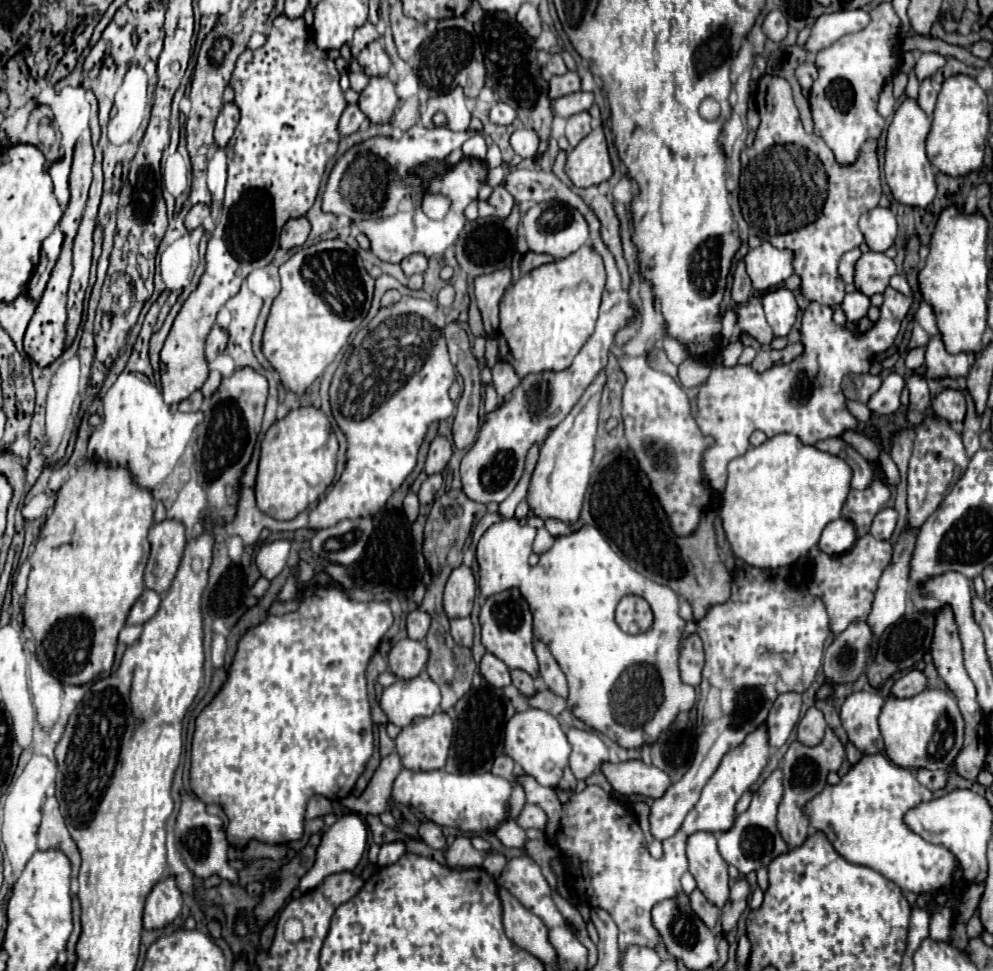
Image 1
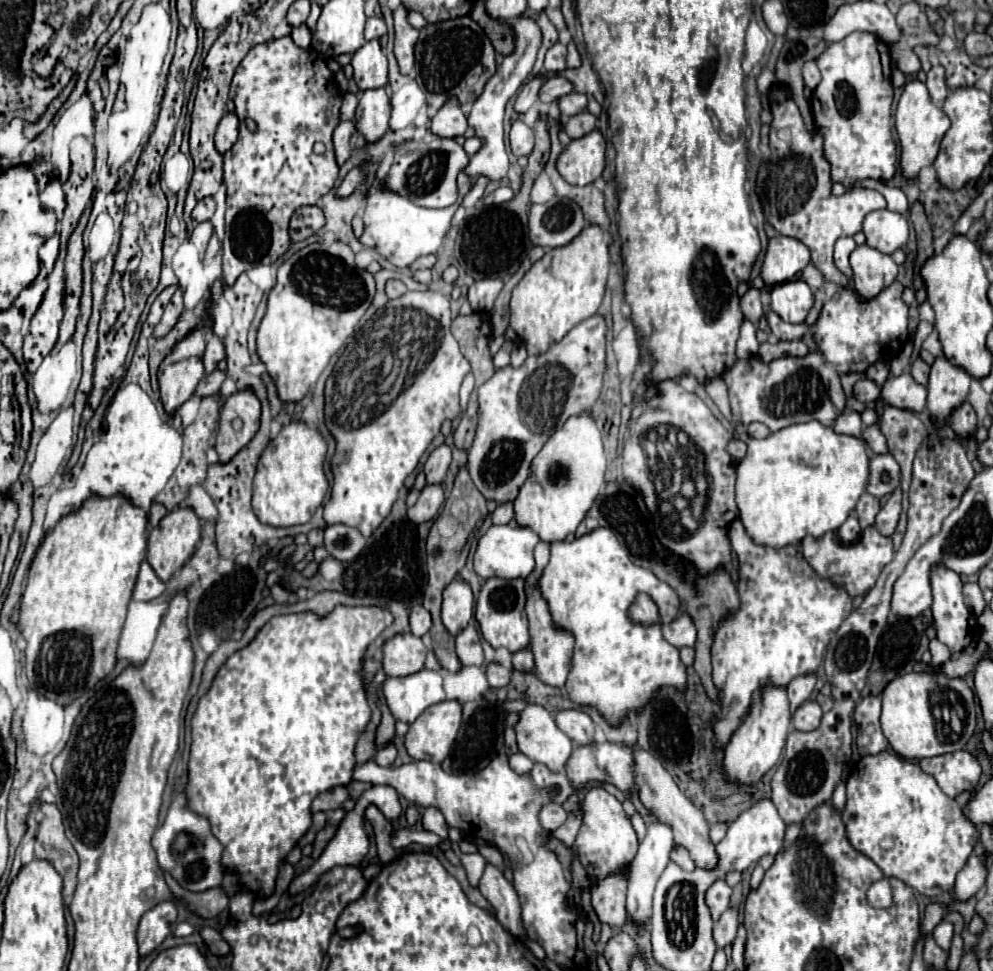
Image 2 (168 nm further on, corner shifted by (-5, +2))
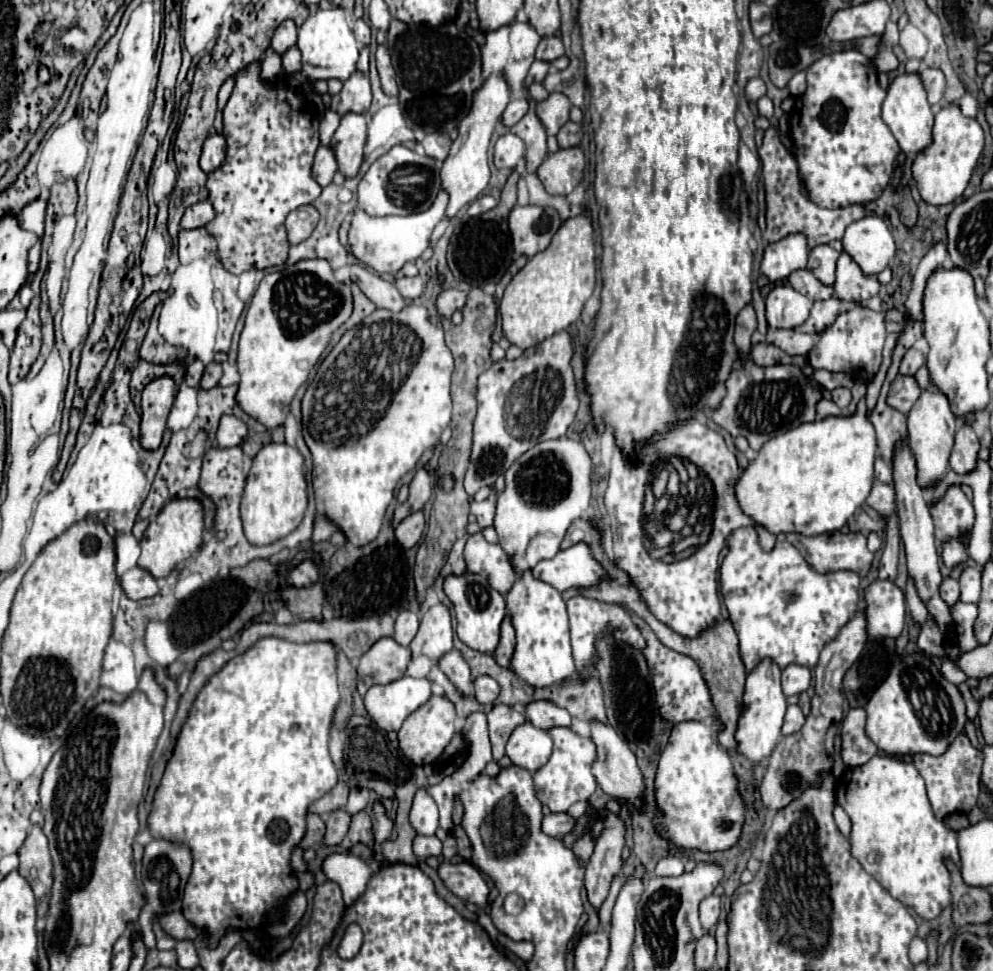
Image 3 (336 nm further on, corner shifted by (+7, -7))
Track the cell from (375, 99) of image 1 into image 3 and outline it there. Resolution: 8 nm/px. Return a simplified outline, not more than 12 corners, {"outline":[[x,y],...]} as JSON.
{"outline":[[347,113],[329,147],[343,177],[355,177],[367,141],[365,115]]}

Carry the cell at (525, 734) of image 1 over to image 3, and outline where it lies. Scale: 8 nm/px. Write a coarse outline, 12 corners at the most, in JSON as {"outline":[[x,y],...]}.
{"outline":[[531,723],[507,741],[507,757],[531,773],[549,761],[551,737]]}

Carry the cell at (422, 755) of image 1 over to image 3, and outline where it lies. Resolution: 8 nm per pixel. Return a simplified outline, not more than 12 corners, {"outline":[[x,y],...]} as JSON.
{"outline":[[431,695],[399,729],[415,765],[431,763],[455,735],[447,697]]}

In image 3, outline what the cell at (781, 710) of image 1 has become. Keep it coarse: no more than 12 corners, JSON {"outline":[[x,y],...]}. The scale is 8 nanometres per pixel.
{"outline":[[801,665],[783,669],[783,693],[799,695],[811,685],[811,671]]}

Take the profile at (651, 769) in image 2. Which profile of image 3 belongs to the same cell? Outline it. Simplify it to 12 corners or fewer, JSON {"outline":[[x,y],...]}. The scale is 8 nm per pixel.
{"outline":[[591,721],[593,775],[613,799],[641,805],[643,775],[629,745]]}

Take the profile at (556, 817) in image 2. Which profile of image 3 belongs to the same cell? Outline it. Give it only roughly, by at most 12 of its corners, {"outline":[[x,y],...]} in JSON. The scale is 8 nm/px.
{"outline":[[569,813],[543,817],[543,833],[563,837],[573,831],[575,819]]}

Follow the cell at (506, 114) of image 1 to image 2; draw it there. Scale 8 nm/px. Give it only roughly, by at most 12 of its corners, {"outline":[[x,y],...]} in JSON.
{"outline":[[533,78],[515,98],[515,112],[525,112],[535,104],[541,78]]}

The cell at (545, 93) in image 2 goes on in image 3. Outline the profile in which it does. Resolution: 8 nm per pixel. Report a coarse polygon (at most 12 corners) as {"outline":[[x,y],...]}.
{"outline":[[525,99],[509,101],[501,115],[505,127],[513,127],[525,113]]}

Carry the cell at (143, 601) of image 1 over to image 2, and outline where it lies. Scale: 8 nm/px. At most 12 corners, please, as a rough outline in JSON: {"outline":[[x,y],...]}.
{"outline":[[143,562],[133,600],[149,602],[165,594],[167,586]]}

